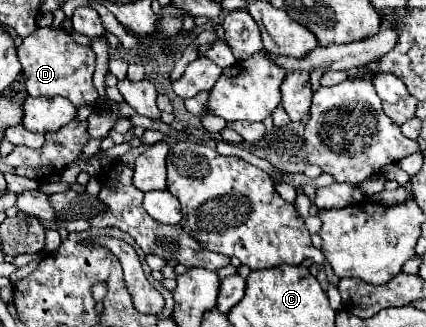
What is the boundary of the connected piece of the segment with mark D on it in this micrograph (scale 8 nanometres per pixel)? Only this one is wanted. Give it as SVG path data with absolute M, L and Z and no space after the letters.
M38 27L32 35L28 35L18 47L18 61L22 65L26 93L30 97L50 97L62 95L72 101L74 107L80 105L98 105L98 91L94 89L94 51L90 47L82 47L72 41L72 37L64 29L56 27Z

